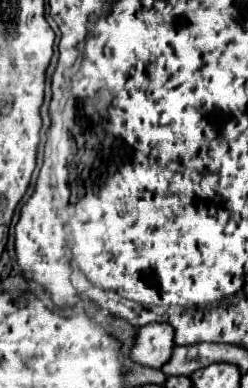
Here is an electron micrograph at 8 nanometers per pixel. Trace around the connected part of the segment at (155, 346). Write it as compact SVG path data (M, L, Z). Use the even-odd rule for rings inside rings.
M150 323L136 331L134 343L130 347L130 359L148 367L162 367L174 347L174 331L166 323Z

